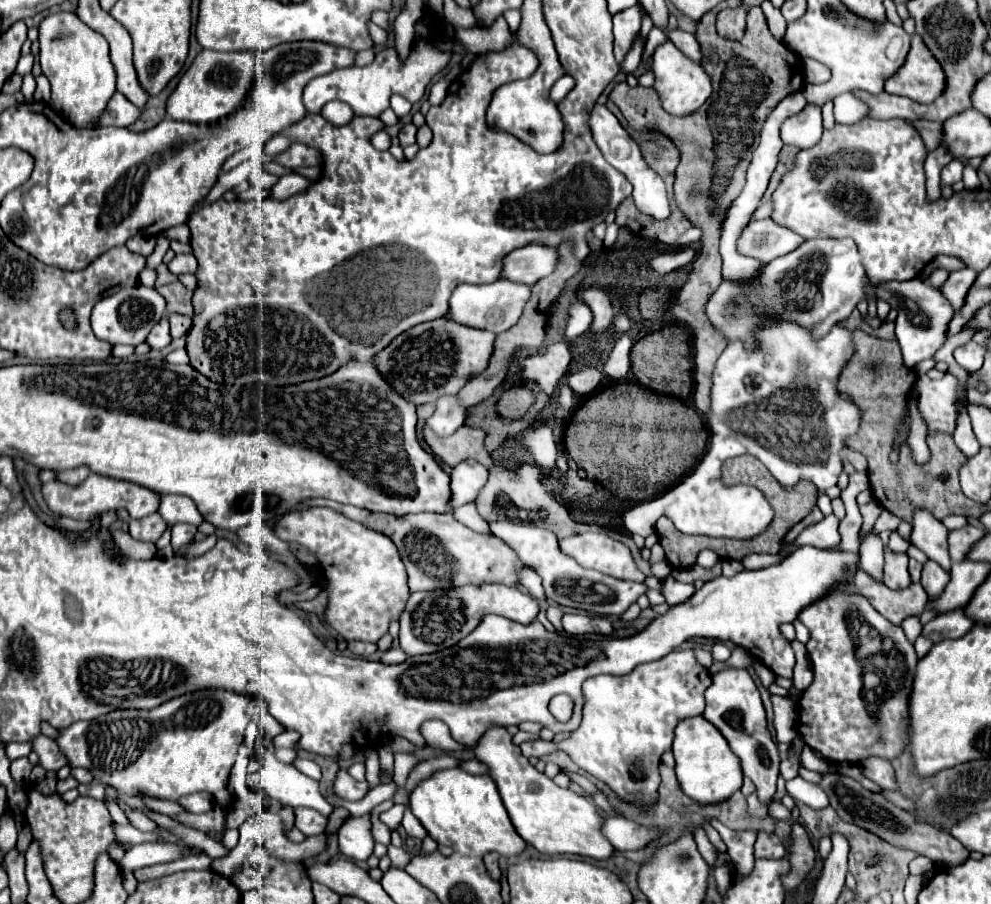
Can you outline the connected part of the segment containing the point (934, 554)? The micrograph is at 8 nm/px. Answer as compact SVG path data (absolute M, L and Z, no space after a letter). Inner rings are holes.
M917 509L913 517L913 533L911 541L915 547L919 547L931 561L939 563L945 571L951 569L949 551L947 551L947 535L949 531L945 525L935 519L931 513L925 513L925 509Z

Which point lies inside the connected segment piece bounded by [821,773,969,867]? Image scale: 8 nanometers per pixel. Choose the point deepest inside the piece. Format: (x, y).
(853, 804)

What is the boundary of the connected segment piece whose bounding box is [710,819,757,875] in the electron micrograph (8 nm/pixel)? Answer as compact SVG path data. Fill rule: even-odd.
M712 819L710 824L718 831L726 844L727 853L729 853L737 873L739 875L751 873L751 869L753 869L753 845L757 839L757 831L755 829L733 831L717 819Z

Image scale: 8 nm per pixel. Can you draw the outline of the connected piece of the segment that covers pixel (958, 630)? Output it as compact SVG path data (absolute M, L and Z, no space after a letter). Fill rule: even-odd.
M959 607L947 613L939 613L933 621L923 625L923 635L929 637L933 643L943 639L959 639L969 633L973 625L973 619L965 615L963 607Z

